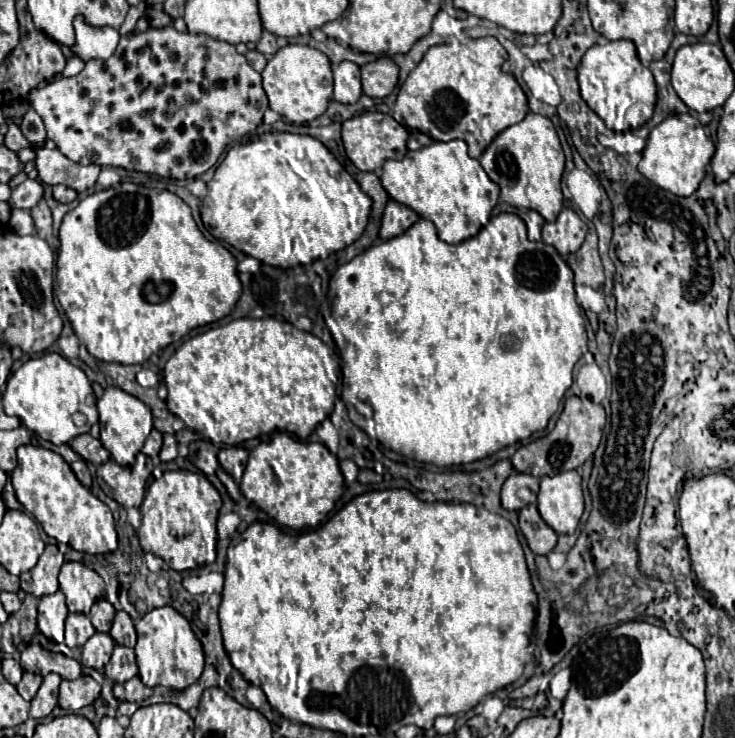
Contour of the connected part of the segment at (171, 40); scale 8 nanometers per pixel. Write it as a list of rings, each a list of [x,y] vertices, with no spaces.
[[[150,27],[144,33],[130,33],[124,35],[118,43],[116,53],[108,59],[92,59],[86,63],[86,67],[82,69],[82,73],[74,75],[74,77],[60,77],[58,81],[52,81],[48,85],[44,85],[42,89],[32,89],[30,95],[30,105],[34,107],[34,111],[42,117],[44,125],[46,125],[46,133],[48,139],[52,139],[58,147],[58,151],[62,151],[70,161],[80,163],[80,165],[112,165],[112,167],[122,167],[128,171],[142,171],[142,173],[154,173],[166,179],[188,179],[188,177],[198,177],[202,173],[206,173],[222,155],[222,151],[236,139],[246,137],[256,131],[256,127],[262,123],[262,115],[268,109],[268,99],[266,93],[262,89],[262,77],[260,73],[256,73],[244,55],[240,55],[234,45],[228,45],[226,41],[216,41],[208,35],[192,35],[192,33],[180,33],[174,27]]]

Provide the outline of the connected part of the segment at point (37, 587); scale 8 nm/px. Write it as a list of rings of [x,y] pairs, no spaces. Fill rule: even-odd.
[[[46,545],[36,567],[20,575],[22,591],[26,591],[34,597],[44,597],[44,595],[56,593],[59,590],[58,573],[60,573],[63,563],[64,556],[58,547]]]

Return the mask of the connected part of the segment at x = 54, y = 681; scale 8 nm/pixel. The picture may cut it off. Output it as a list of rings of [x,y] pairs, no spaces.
[[[48,673],[36,693],[36,697],[32,699],[32,709],[30,709],[30,717],[34,719],[42,719],[48,717],[52,713],[52,709],[58,705],[58,685],[60,685],[62,677],[56,673]]]

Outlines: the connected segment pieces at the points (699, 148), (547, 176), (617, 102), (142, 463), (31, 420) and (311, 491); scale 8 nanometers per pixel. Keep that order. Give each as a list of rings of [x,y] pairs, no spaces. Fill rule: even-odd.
[[[688,113],[672,115],[650,131],[642,151],[642,161],[638,163],[638,171],[666,191],[680,197],[690,197],[698,189],[712,155],[714,143],[704,133],[700,121]]]
[[[528,113],[520,123],[504,129],[480,155],[480,165],[488,177],[500,185],[502,201],[512,207],[534,209],[546,221],[556,221],[562,209],[560,179],[564,171],[564,153],[548,117]]]
[[[628,39],[604,41],[592,45],[584,53],[578,67],[578,83],[582,99],[588,107],[616,132],[635,130],[644,125],[656,105],[656,83],[648,67],[644,67],[636,55],[636,47]]]
[[[143,453],[136,456],[136,463],[122,467],[116,461],[106,461],[98,467],[96,475],[110,491],[110,497],[122,507],[140,507],[146,493],[146,479],[151,476],[154,465],[148,465],[149,457]]]
[[[44,353],[26,361],[16,373],[12,373],[4,391],[6,415],[16,415],[22,425],[54,445],[68,443],[74,437],[88,433],[88,429],[98,421],[96,403],[97,398],[86,373],[58,353]]]
[[[278,431],[250,451],[248,465],[240,479],[240,491],[280,525],[290,529],[316,529],[342,497],[344,477],[338,457],[322,443],[302,443]]]

